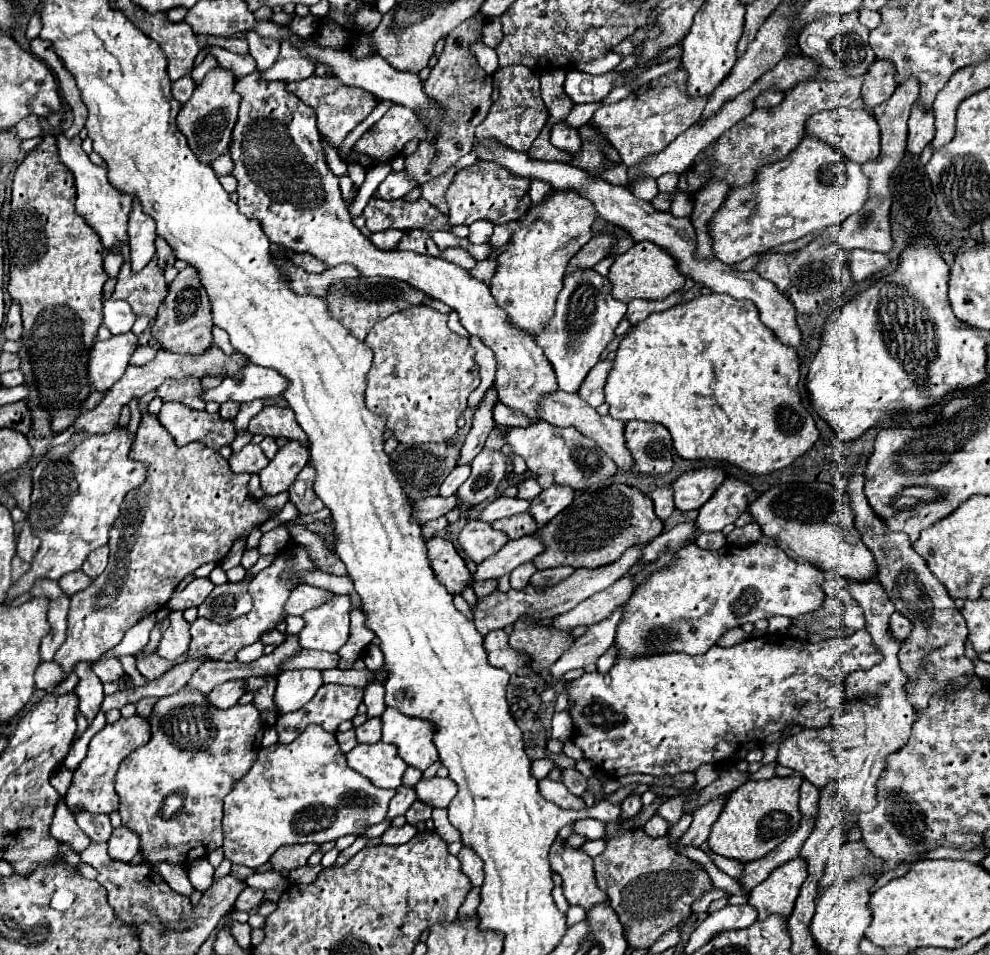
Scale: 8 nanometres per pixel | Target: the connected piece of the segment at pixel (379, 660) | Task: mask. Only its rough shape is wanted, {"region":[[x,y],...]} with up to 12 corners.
{"region":[[368,645],[363,658],[367,669],[379,671],[384,664],[379,646]]}

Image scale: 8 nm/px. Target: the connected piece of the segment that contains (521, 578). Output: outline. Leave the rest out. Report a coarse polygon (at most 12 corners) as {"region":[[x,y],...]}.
{"region":[[524,563],[510,573],[510,585],[524,589],[536,573],[532,563]]}

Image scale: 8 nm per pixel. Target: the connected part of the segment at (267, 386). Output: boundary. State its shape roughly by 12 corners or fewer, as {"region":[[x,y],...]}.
{"region":[[250,363],[202,393],[204,401],[280,399],[286,377]]}

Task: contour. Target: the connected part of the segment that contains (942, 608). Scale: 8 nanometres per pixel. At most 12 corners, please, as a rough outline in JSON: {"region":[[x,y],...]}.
{"region":[[846,483],[876,579],[914,625],[900,667],[914,709],[974,673],[966,621],[906,533]]}

